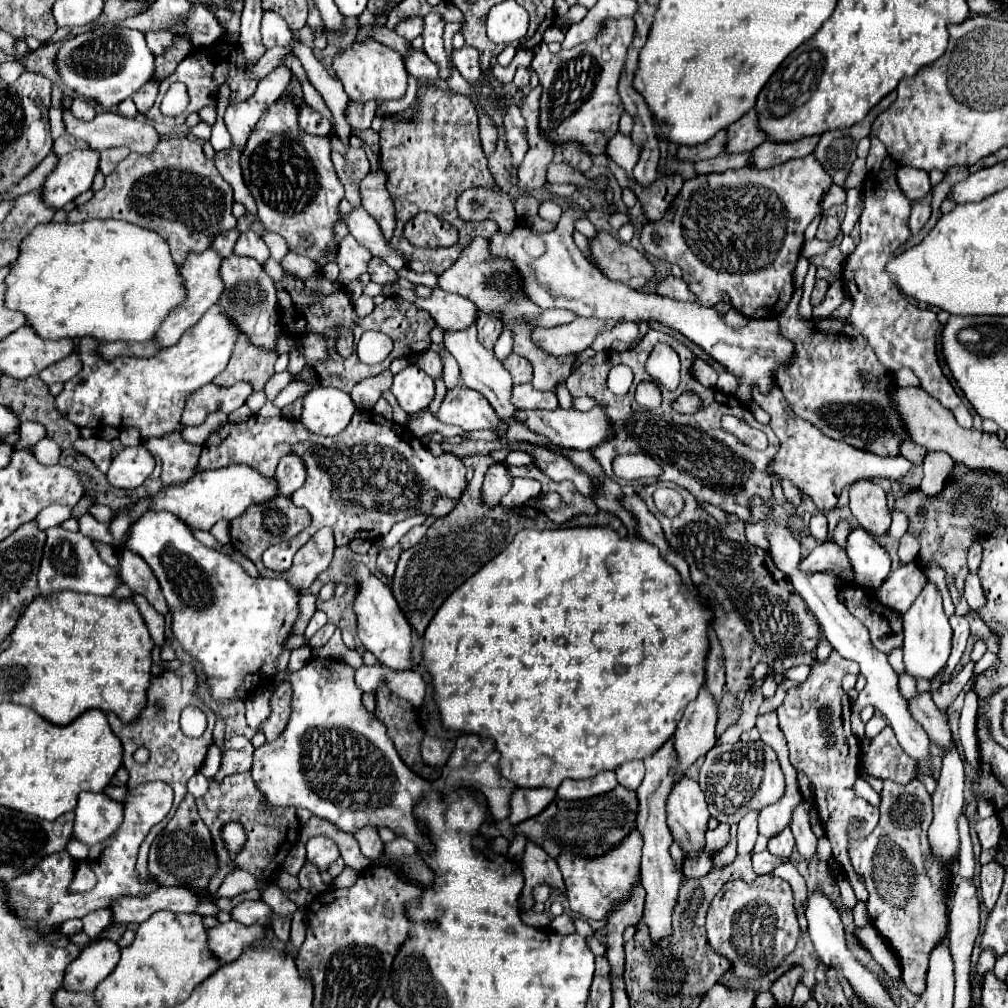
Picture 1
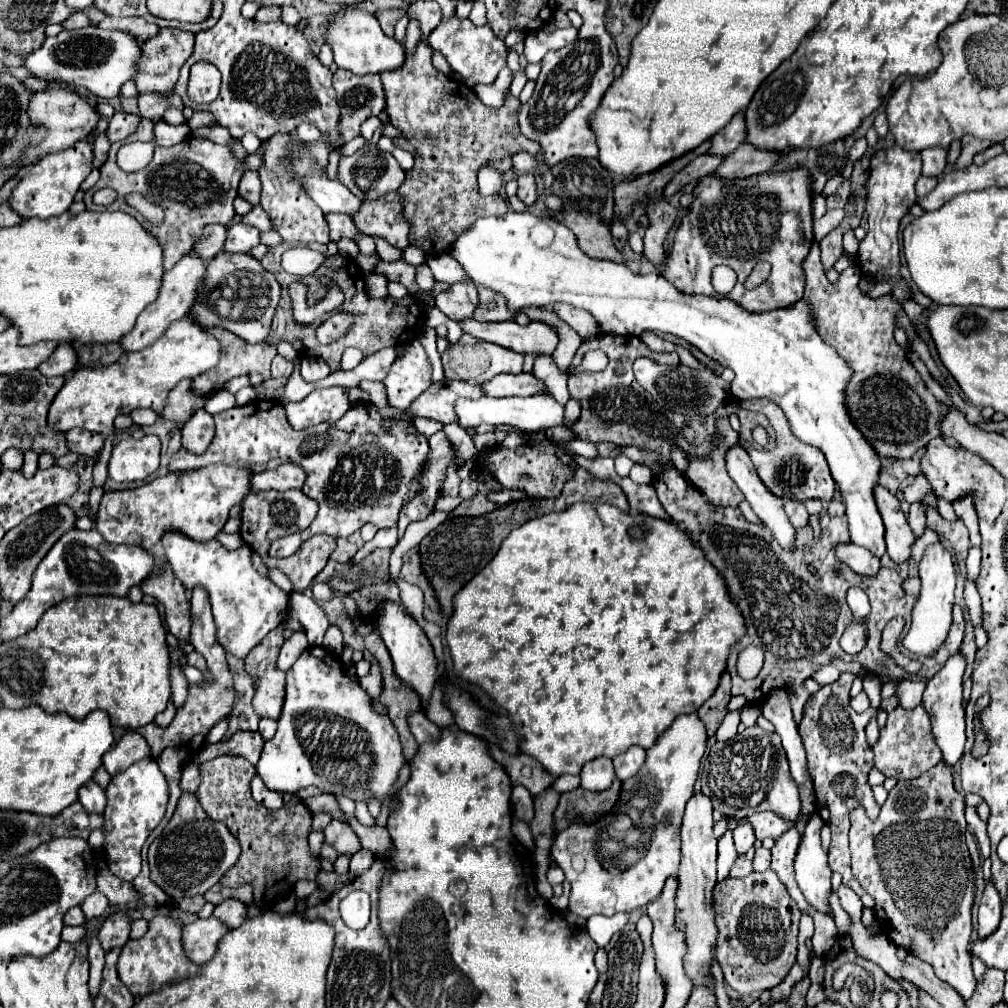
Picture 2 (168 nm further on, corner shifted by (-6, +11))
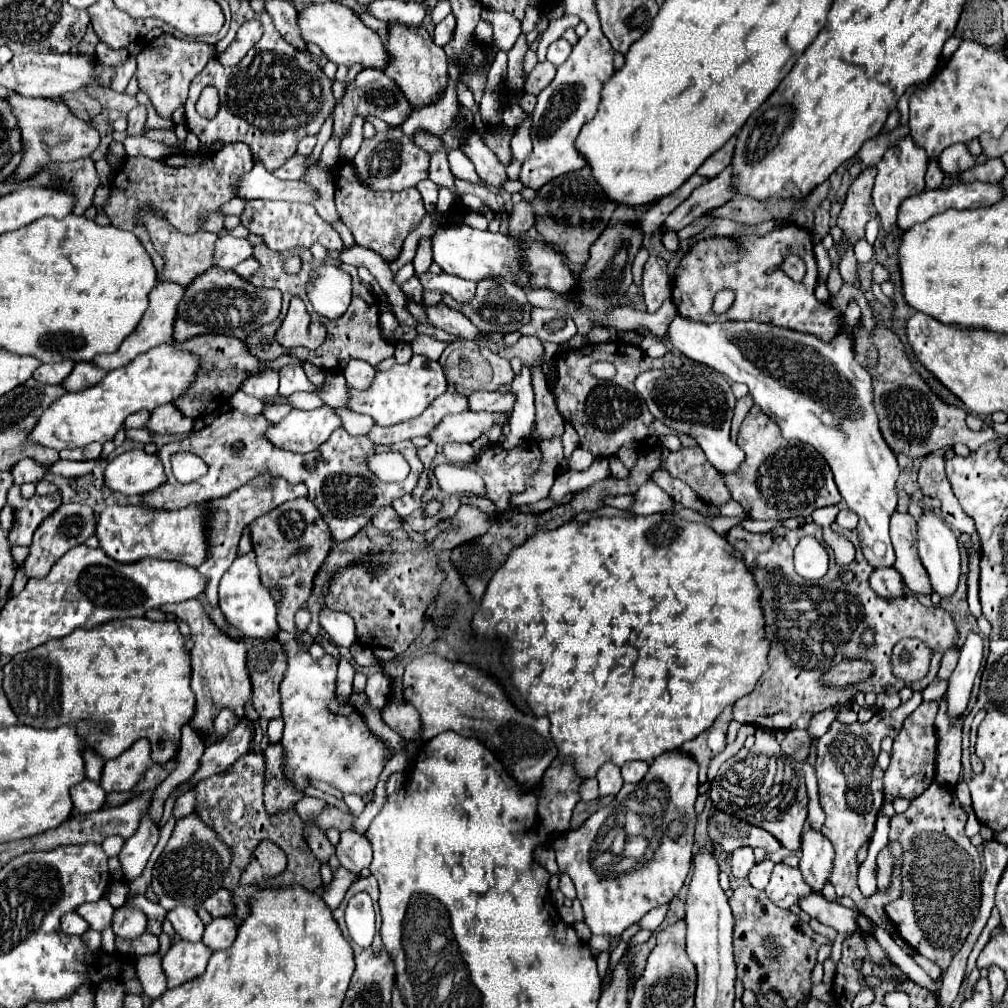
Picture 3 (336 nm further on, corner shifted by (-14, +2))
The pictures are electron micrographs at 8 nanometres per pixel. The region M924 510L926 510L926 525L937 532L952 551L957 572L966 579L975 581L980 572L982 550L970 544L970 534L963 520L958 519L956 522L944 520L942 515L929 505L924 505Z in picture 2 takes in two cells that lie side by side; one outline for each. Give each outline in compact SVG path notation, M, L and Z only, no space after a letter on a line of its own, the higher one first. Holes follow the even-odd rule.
M924 505L924 510L926 510L926 525L937 532L941 540L948 545L954 555L957 572L966 577L966 558L972 546L967 526L960 519L956 522L944 520L942 515L929 505Z
M971 546L966 558L966 579L975 581L979 576L982 550L980 547Z

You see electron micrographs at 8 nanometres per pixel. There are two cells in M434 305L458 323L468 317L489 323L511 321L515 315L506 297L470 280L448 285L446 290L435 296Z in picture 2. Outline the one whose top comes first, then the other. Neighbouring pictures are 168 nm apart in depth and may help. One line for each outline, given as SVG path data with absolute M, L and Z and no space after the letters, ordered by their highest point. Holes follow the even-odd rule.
M466 280L448 285L435 296L434 305L448 318L460 323L473 316L477 301L476 284Z
M476 285L476 289L478 301L472 318L489 323L514 320L515 313L510 309L506 297L483 285Z

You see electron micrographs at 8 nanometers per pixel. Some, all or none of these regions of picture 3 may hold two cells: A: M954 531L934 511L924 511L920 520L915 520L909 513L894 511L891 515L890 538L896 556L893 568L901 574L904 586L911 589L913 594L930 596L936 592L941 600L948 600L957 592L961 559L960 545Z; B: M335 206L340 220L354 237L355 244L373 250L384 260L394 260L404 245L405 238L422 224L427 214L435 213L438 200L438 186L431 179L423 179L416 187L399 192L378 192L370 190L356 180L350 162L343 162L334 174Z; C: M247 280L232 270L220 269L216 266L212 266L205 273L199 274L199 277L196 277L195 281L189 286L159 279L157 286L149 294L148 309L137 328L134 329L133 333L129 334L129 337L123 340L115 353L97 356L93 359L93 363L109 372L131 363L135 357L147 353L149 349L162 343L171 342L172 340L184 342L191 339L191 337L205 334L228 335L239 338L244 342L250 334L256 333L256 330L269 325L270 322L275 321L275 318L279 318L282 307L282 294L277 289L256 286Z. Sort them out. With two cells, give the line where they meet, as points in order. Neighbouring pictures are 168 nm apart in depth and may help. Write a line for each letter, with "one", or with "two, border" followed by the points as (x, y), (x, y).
A: two, border (917, 520), (917, 553), (933, 591)
B: two, border (416, 187), (424, 208), (428, 213)
C: two, border (187, 286), (175, 314), (173, 339)

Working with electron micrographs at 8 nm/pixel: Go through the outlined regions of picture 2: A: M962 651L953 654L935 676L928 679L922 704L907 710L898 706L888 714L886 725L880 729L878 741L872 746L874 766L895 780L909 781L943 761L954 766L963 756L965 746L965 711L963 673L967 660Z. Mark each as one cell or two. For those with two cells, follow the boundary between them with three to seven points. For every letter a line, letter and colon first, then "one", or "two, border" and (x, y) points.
A: two, border (922, 702), (922, 706), (929, 718), (935, 743), (940, 749), (942, 760)

